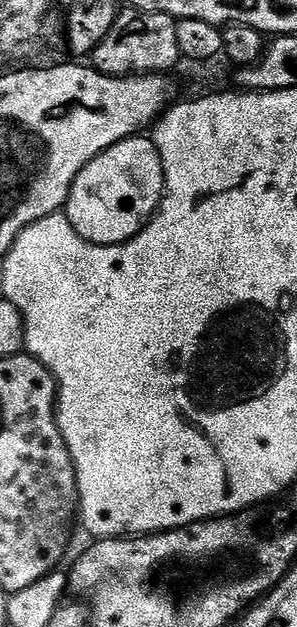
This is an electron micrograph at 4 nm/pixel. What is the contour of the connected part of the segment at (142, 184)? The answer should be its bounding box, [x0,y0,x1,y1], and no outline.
[63,134,165,244]

